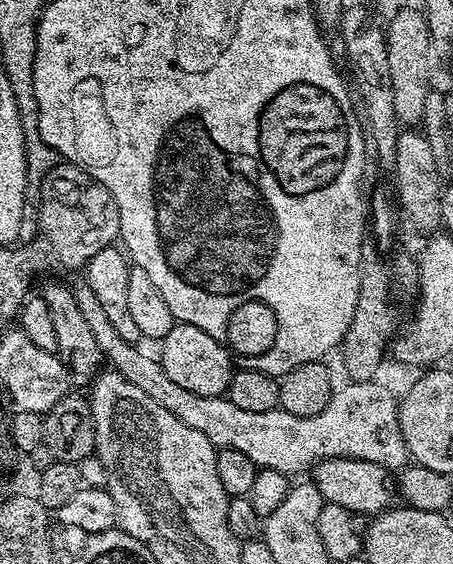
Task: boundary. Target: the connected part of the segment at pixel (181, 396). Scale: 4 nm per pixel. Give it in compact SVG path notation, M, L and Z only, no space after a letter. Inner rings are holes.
M86 284L77 285L75 291L78 309L90 324L94 340L98 340L98 348L104 354L107 365L130 380L134 388L142 388L146 396L158 400L158 404L162 404L170 416L178 416L186 428L202 432L202 436L206 436L213 446L243 452L245 456L250 456L257 468L277 470L289 476L295 476L299 470L307 471L317 462L331 458L366 460L370 464L385 466L390 472L409 465L410 455L400 427L400 404L397 395L388 392L383 381L349 381L333 393L330 404L326 404L318 416L299 418L279 408L270 412L245 412L226 396L198 396L174 384L153 355L151 358L143 354L139 345L122 340L122 336L114 332L106 312L102 312L98 299Z

